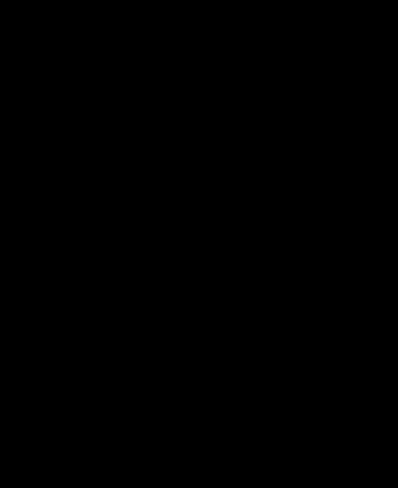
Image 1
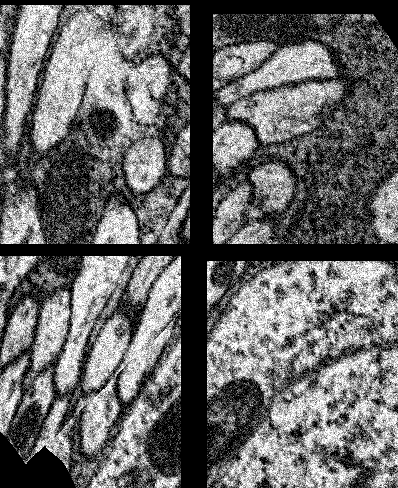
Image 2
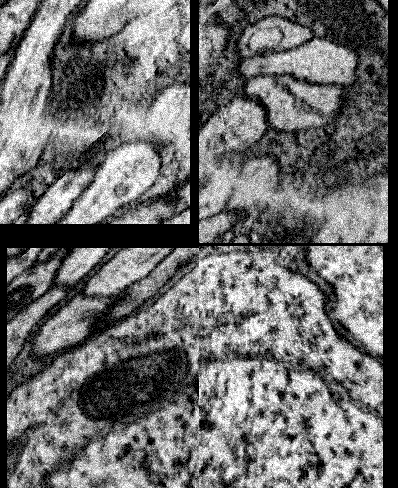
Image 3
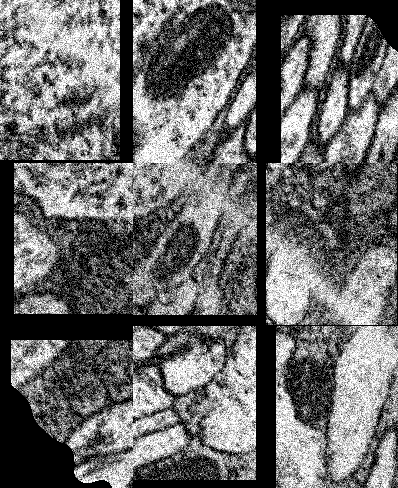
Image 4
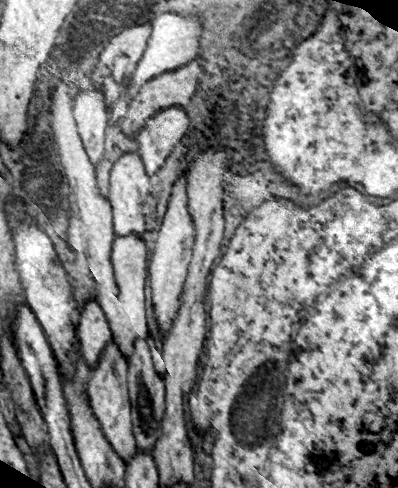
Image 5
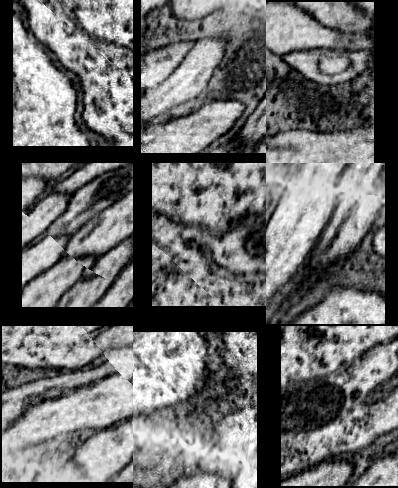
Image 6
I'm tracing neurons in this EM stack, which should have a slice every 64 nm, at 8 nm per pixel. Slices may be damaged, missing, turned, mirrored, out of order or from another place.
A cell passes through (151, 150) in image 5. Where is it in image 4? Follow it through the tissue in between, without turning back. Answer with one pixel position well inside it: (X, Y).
(186, 370)

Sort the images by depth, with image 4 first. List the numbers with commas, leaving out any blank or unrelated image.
4, 2, 3, 6, 5

